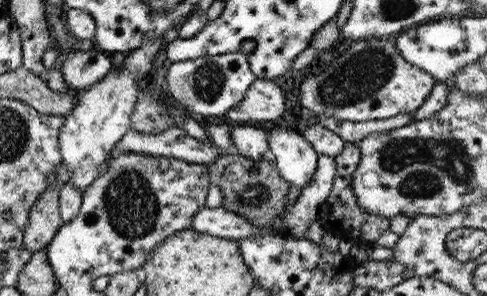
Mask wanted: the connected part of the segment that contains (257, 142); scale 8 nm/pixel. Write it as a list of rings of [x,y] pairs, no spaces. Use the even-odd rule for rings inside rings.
[[[229,123],[228,130],[237,154],[252,161],[269,157],[267,126]]]

